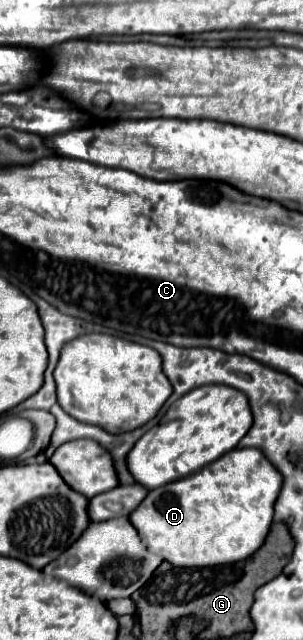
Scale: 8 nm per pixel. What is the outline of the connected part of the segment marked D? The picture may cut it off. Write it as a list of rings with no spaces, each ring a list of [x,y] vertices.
[[[233,449],[193,475],[151,489],[131,519],[149,551],[175,567],[237,563],[263,545],[281,485],[283,475],[261,449]]]

